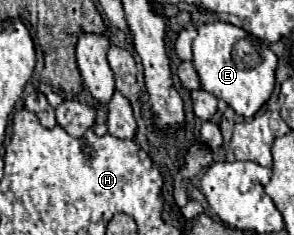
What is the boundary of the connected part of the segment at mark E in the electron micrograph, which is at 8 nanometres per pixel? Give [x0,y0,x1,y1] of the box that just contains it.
[193,21,277,117]

